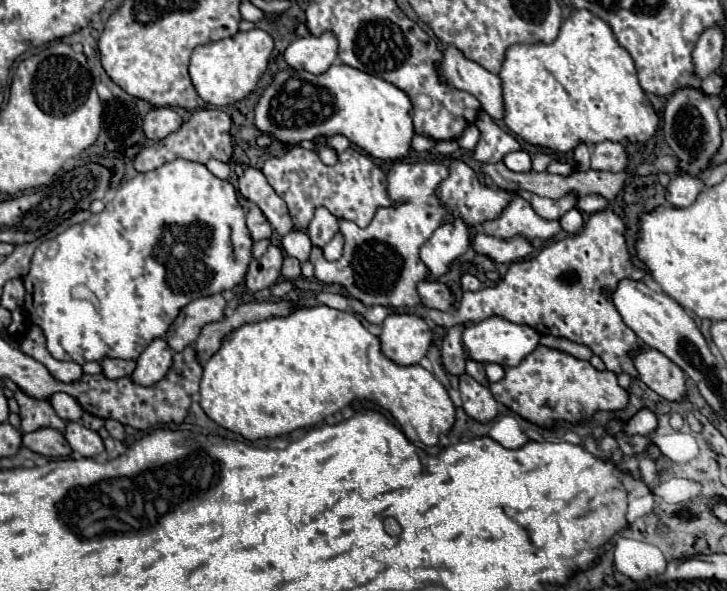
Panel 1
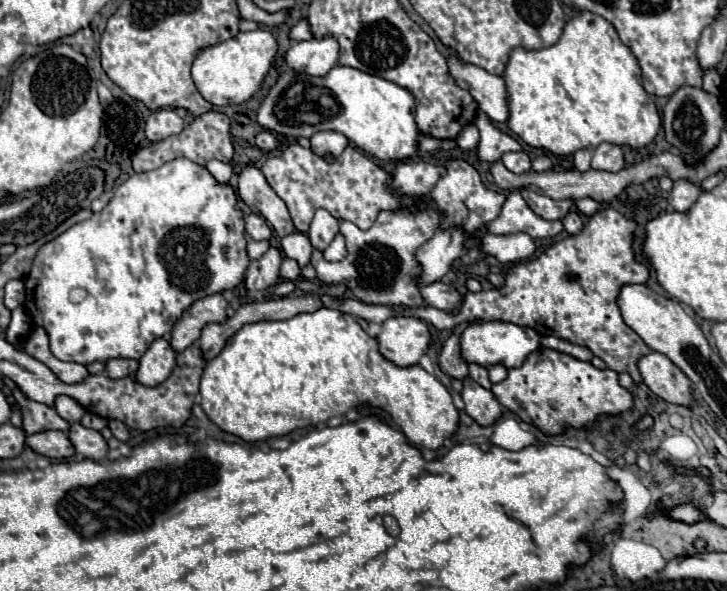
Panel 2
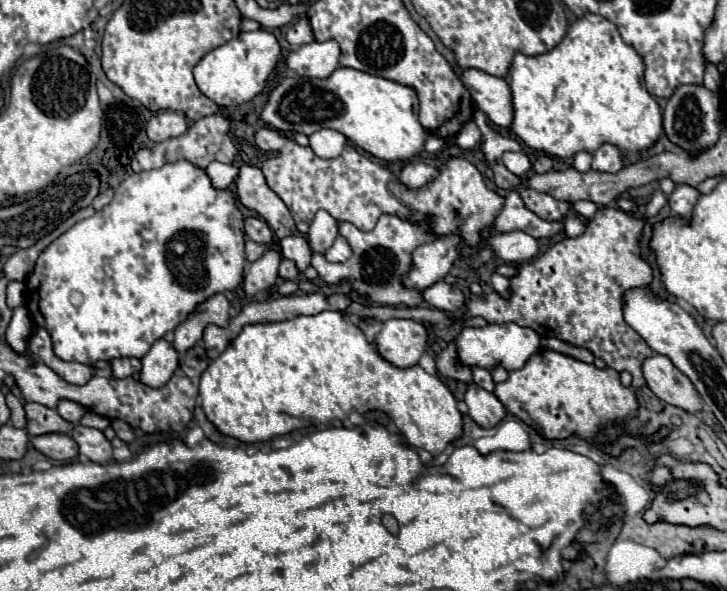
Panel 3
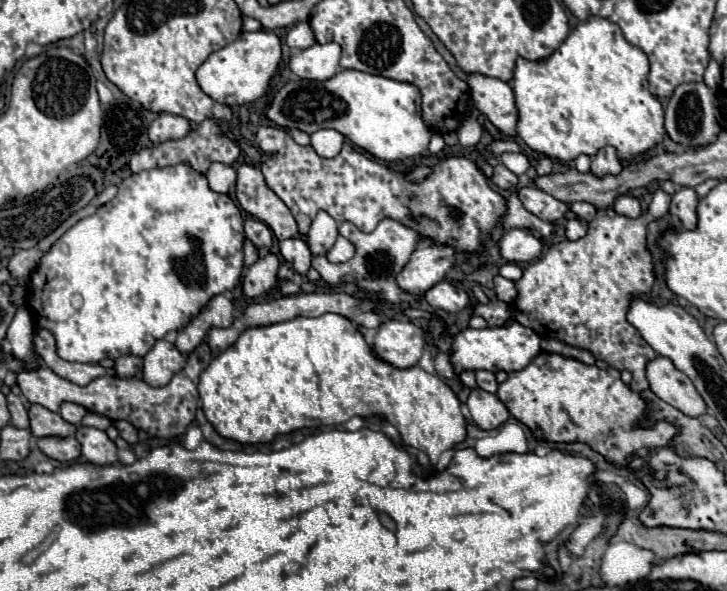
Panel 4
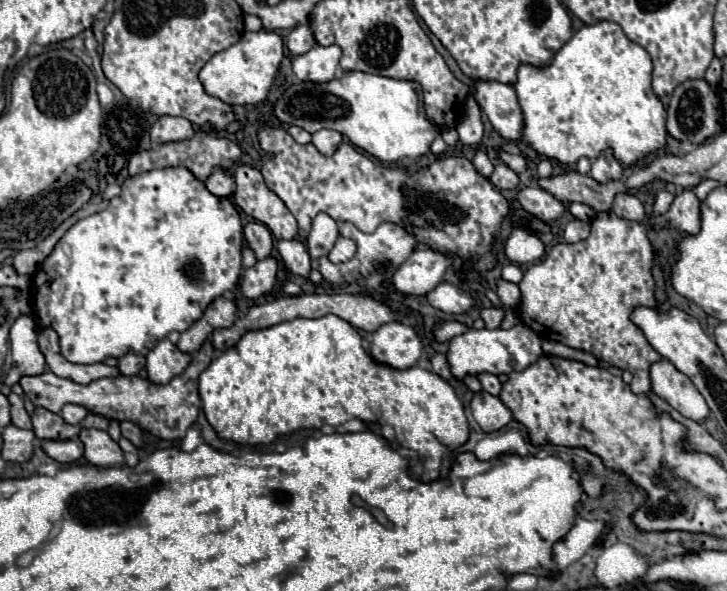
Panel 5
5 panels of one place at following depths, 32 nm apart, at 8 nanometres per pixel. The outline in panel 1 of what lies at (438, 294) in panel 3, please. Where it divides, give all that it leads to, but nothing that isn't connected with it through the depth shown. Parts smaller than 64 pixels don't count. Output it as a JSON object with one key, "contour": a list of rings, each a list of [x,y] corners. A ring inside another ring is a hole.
{"contour":[[[422,280],[418,284],[418,296],[422,306],[426,308],[434,308],[434,310],[442,310],[448,312],[454,308],[454,296],[450,294],[448,286],[436,280]]]}

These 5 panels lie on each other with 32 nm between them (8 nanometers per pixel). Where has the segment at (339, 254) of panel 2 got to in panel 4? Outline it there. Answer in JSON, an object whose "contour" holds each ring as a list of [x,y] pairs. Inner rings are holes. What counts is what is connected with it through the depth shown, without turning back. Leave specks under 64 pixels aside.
{"contour":[[[338,236],[336,242],[334,242],[334,246],[332,246],[332,250],[326,254],[326,258],[330,262],[346,262],[352,256],[354,256],[354,246],[350,242],[346,242],[344,236]]]}

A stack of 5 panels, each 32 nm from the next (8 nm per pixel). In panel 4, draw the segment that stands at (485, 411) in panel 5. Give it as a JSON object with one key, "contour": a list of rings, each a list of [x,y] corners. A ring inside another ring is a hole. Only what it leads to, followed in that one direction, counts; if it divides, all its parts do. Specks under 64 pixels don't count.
{"contour":[[[472,388],[470,396],[466,400],[470,408],[472,420],[482,428],[482,430],[492,430],[498,428],[508,420],[508,410],[506,406],[498,400],[498,396],[482,390],[482,388]]]}

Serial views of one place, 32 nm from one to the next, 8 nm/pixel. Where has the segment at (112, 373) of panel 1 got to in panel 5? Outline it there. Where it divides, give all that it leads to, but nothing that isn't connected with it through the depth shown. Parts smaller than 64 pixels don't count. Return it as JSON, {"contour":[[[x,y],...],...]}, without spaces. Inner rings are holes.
{"contour":[[[126,354],[122,358],[118,358],[118,370],[122,376],[136,376],[142,372],[146,364],[146,358],[144,356],[138,356],[138,354]]]}

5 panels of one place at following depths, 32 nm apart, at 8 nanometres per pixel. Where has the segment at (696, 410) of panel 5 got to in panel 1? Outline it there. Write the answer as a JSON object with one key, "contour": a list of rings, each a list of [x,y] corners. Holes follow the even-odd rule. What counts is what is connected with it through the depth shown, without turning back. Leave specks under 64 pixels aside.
{"contour":[[[654,348],[630,350],[630,356],[638,370],[638,378],[648,388],[652,388],[656,394],[670,402],[682,400],[686,392],[686,380],[682,370],[670,358],[666,358],[662,352]]]}

